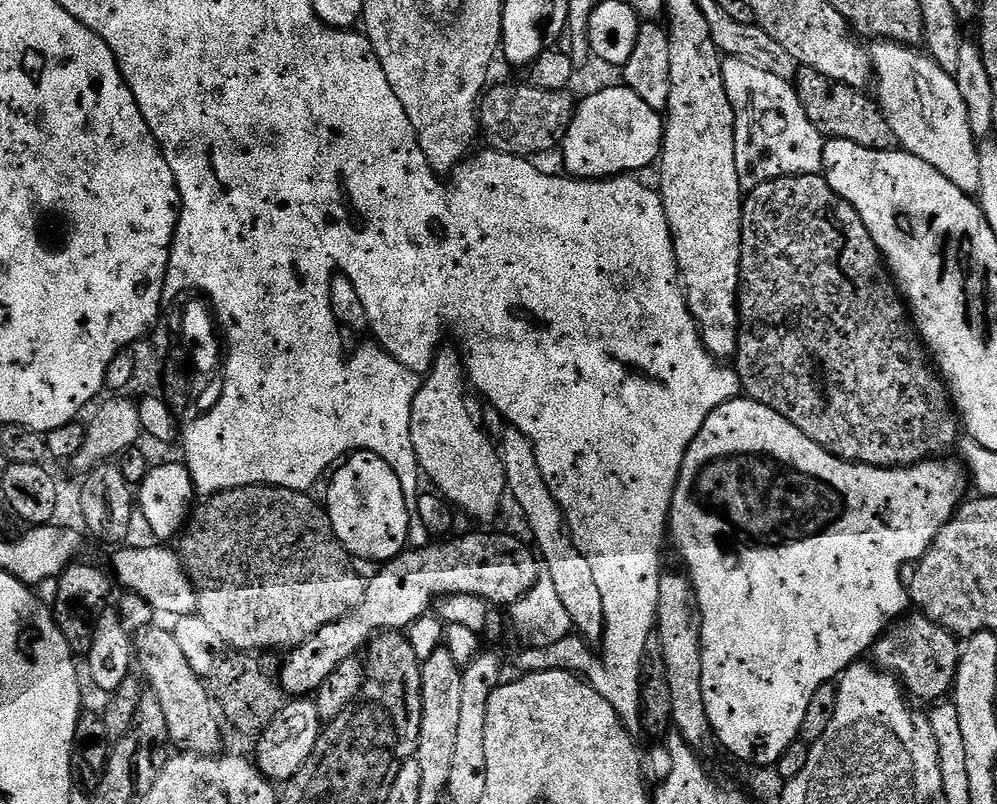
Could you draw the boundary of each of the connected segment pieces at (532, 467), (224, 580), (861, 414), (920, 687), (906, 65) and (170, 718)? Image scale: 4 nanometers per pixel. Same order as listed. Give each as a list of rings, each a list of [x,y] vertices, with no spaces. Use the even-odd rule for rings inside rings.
[[[508,426],[505,436],[498,442],[500,461],[504,464],[504,473],[508,483],[507,495],[516,499],[532,536],[536,539],[535,551],[542,561],[543,567],[554,581],[555,588],[562,606],[566,606],[566,614],[570,614],[573,629],[585,641],[603,641],[604,638],[604,610],[602,593],[598,590],[594,570],[590,570],[590,562],[582,558],[578,546],[572,537],[570,526],[566,522],[564,512],[558,502],[550,494],[546,486],[546,478],[542,478],[542,470],[538,470],[538,458],[534,458],[534,446],[526,434]]]
[[[255,484],[249,488],[231,488],[225,492],[216,492],[213,496],[207,497],[197,508],[193,507],[191,509],[190,515],[186,521],[186,527],[183,529],[182,535],[179,537],[178,543],[180,543],[180,548],[178,547],[178,555],[184,565],[184,570],[187,572],[188,577],[192,580],[192,588],[196,591],[196,612],[198,613],[199,619],[205,620],[208,625],[212,627],[218,635],[222,637],[222,642],[232,650],[237,652],[251,652],[253,654],[268,654],[273,650],[272,648],[284,648],[283,650],[291,650],[294,648],[300,647],[300,645],[308,641],[308,637],[314,636],[318,630],[322,630],[322,626],[330,626],[330,622],[338,622],[342,619],[343,616],[347,616],[349,612],[358,607],[362,602],[366,591],[366,580],[365,577],[360,577],[356,573],[356,568],[354,565],[353,557],[349,555],[347,549],[344,548],[342,542],[339,541],[339,538],[335,536],[334,526],[331,525],[331,519],[328,517],[325,505],[320,504],[316,500],[311,500],[311,495],[308,492],[295,492],[289,488],[269,488],[262,484]]]
[[[822,174],[814,176],[783,176],[777,180],[771,180],[770,182],[760,184],[756,188],[751,189],[751,191],[743,197],[742,203],[744,209],[742,210],[742,218],[740,219],[740,294],[738,297],[738,303],[740,305],[740,337],[738,338],[738,346],[736,347],[736,355],[734,357],[734,371],[736,375],[740,377],[740,387],[743,395],[749,400],[756,400],[762,406],[766,406],[770,410],[782,414],[782,418],[786,418],[786,422],[798,426],[798,430],[802,430],[802,434],[806,434],[806,438],[818,442],[818,446],[822,446],[830,454],[834,454],[839,460],[848,460],[852,464],[869,464],[875,468],[910,468],[913,464],[923,464],[926,460],[940,458],[945,454],[951,453],[948,451],[950,451],[952,447],[953,451],[961,439],[962,425],[956,415],[947,383],[944,377],[940,375],[924,341],[921,340],[913,317],[910,315],[909,309],[902,299],[902,293],[897,281],[893,280],[892,273],[888,270],[884,256],[878,250],[874,238],[870,238],[870,230],[866,230],[866,226],[862,222],[858,210],[854,210],[854,206],[850,206],[850,202],[846,202],[841,198],[830,186],[828,179]]]
[[[919,614],[910,616],[897,619],[876,641],[870,652],[871,659],[877,668],[895,674],[913,701],[943,701],[953,691],[961,645],[957,637],[930,618]]]
[[[881,40],[873,45],[870,59],[875,95],[886,122],[890,122],[890,130],[894,130],[897,145],[911,156],[934,166],[938,174],[950,178],[958,190],[975,197],[980,185],[980,150],[978,139],[971,132],[966,103],[958,90],[955,75],[915,47],[897,44],[895,40]]]
[[[156,627],[137,633],[134,658],[139,671],[148,681],[150,690],[155,693],[165,711],[172,744],[178,746],[177,749],[194,752],[196,755],[215,755],[223,748],[221,721],[211,691],[204,686],[203,677],[196,675],[194,668],[190,666],[175,633]]]

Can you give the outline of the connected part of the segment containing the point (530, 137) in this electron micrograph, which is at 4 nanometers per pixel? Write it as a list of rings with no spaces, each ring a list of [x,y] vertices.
[[[528,82],[517,88],[512,84],[495,84],[485,91],[478,109],[478,128],[491,151],[537,158],[543,152],[552,152],[555,148],[557,151],[563,145],[578,103],[571,91],[542,90]]]

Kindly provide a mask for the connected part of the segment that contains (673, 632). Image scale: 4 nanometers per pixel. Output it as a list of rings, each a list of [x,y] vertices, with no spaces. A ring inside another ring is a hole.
[[[665,571],[658,586],[655,631],[658,633],[662,658],[666,658],[666,678],[670,682],[670,695],[674,701],[672,724],[675,731],[694,750],[700,750],[700,747],[708,739],[711,741],[714,736],[706,712],[706,698],[702,692],[703,625],[700,603],[696,597],[696,589],[692,587],[692,581],[683,571]]]

